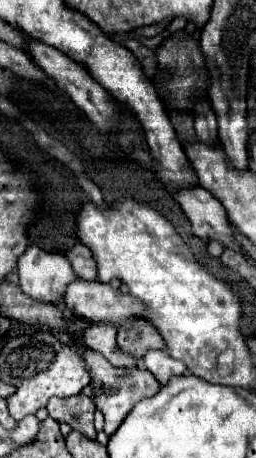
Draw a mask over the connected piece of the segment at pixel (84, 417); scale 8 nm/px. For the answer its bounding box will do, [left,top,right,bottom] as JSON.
[47,394,95,438]

